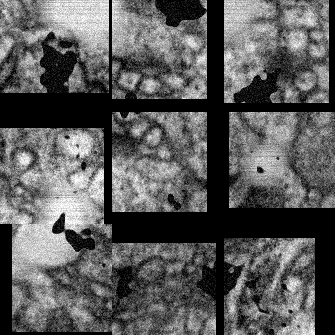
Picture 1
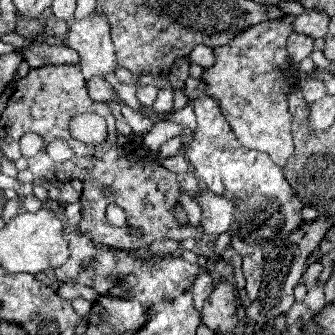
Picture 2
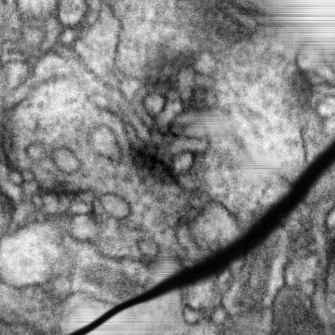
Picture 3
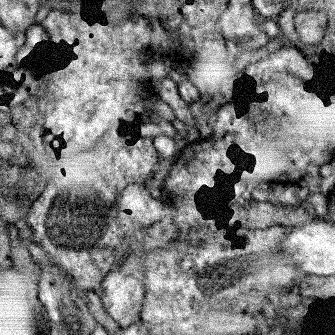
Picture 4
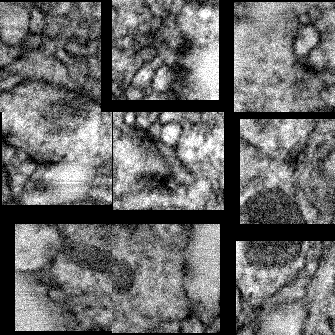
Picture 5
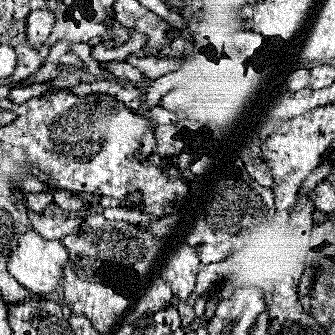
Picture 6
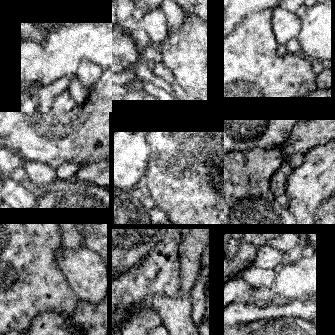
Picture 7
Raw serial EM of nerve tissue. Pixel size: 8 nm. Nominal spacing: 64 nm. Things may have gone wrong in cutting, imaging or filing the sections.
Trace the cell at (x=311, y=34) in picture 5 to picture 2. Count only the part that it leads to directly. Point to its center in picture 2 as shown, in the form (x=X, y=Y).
(x=299, y=48)

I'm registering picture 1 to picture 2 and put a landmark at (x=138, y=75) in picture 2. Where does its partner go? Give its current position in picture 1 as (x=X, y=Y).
(x=121, y=62)

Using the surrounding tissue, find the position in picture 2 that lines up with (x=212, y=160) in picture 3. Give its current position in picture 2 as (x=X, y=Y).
(x=199, y=144)

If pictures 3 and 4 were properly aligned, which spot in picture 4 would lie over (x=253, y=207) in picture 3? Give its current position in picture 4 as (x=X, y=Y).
(x=97, y=187)

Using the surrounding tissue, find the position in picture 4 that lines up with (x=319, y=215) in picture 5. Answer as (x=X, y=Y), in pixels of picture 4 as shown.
(x=31, y=208)

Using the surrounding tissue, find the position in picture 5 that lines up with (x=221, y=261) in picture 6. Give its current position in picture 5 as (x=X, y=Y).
(x=261, y=292)

